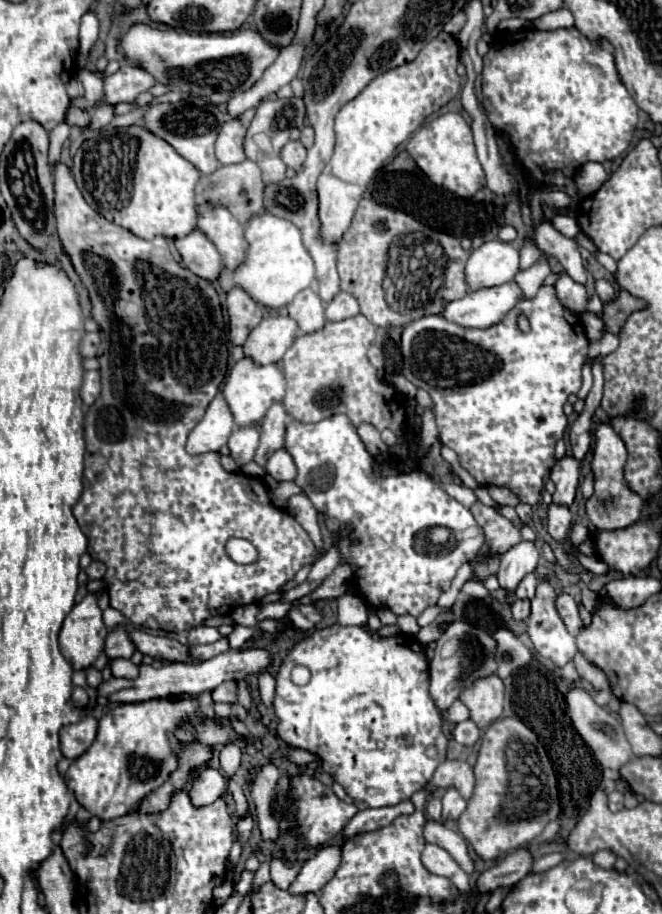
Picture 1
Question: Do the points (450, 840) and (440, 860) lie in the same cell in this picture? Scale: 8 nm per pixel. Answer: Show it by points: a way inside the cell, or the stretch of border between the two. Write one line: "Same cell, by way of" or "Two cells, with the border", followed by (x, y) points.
Two cells, with the border (427, 843), (438, 845), (438, 847), (448, 851), (456, 860), (456, 863), (466, 873), (472, 875)

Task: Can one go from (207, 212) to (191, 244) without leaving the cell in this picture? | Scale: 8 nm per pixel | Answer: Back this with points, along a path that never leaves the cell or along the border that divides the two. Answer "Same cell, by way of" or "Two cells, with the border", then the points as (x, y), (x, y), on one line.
Two cells, with the border (197, 228), (203, 231), (206, 237), (214, 243), (219, 254), (222, 256), (223, 266)

